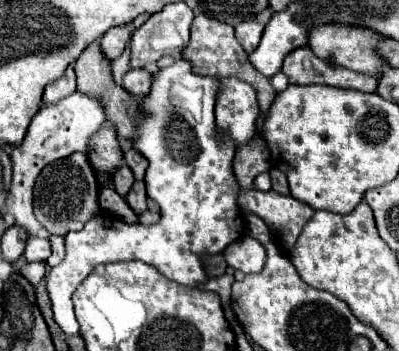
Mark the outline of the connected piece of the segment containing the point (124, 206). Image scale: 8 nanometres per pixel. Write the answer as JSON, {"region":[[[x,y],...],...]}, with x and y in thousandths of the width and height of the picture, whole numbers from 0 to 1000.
{"region":[[[263,530],[253,536],[253,553],[248,553],[248,581],[258,598],[298,615],[303,627],[313,627],[318,638],[343,638],[348,621],[343,610],[323,593],[323,581],[313,575],[313,564],[303,564],[278,530]]]}

